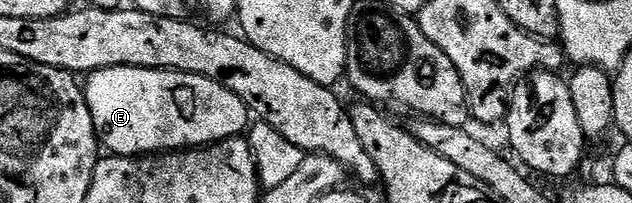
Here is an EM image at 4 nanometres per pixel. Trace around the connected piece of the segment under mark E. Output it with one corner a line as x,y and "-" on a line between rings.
102,68
86,80
95,134
102,147
116,156
190,150
218,140
234,140
249,128
247,104
233,90
204,76
161,68

